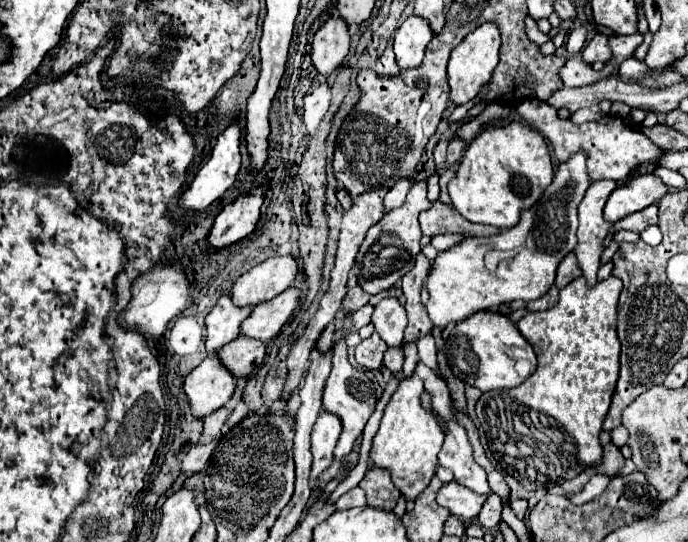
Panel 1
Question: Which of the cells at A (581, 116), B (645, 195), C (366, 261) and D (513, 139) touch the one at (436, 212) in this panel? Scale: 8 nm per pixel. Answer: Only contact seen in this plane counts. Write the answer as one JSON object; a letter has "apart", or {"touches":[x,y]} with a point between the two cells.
{"A":"apart","B":"apart","C":{"touches":[418,218]},"D":{"touches":[475,222]}}

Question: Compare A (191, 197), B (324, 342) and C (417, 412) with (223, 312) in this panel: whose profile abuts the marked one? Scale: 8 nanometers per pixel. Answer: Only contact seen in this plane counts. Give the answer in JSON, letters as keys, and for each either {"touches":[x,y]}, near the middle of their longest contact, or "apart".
{"A":"apart","B":"apart","C":"apart"}

